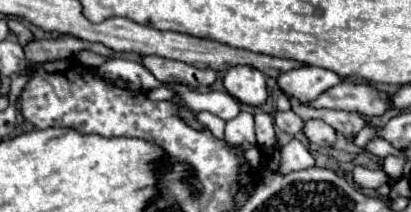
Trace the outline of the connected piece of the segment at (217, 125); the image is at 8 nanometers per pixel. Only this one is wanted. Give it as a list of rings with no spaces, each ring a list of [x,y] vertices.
[[[199,112],[197,114],[199,116],[199,120],[213,132],[213,136],[215,138],[223,138],[223,128],[225,128],[225,120],[221,120],[221,118],[217,118],[217,116],[213,116],[213,114],[209,114],[209,112]]]

